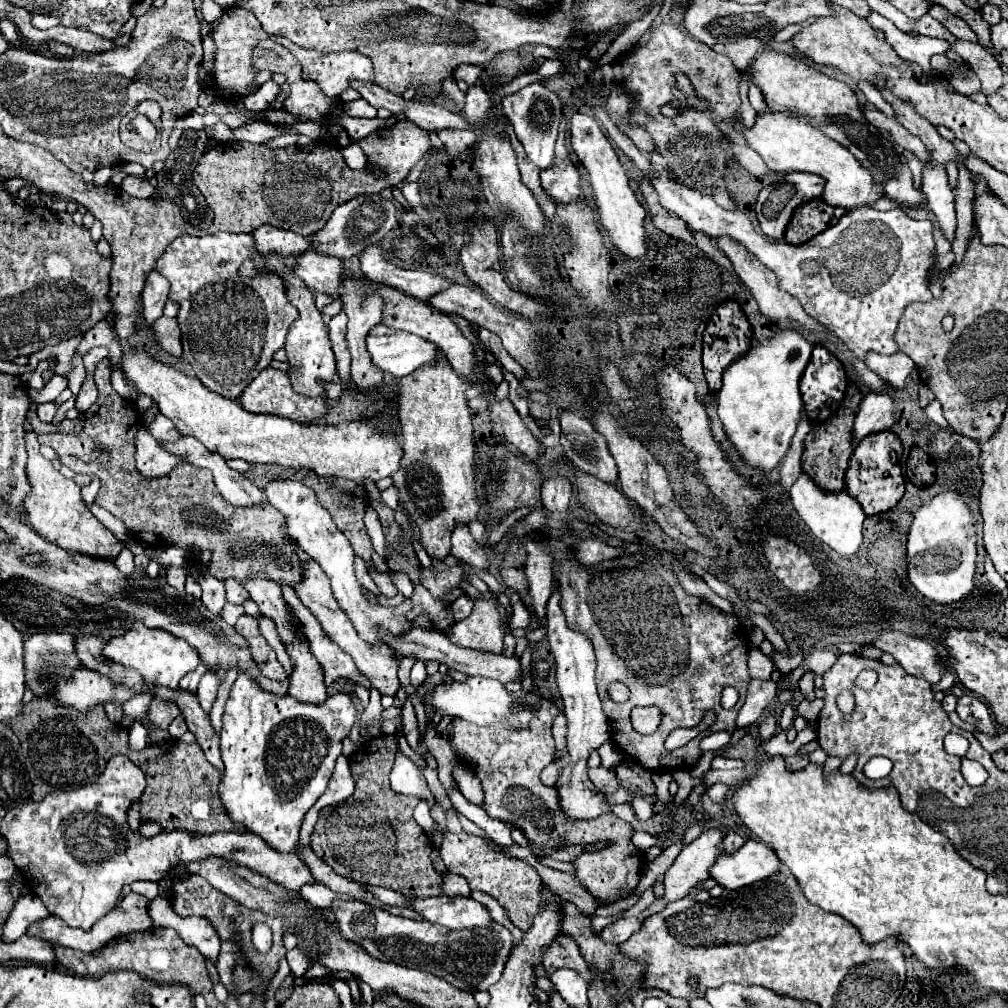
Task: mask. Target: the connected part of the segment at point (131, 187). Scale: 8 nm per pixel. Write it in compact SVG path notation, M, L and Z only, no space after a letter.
M128 175L128 177L120 183L120 187L122 187L126 193L134 195L134 197L152 197L154 191L156 191L156 189L148 183L146 177L132 177L132 175Z

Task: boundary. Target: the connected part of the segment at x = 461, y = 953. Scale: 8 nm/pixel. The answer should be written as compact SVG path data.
M336 899L332 911L340 923L340 931L344 931L344 935L348 935L348 939L352 939L354 943L360 943L368 951L368 955L432 973L452 983L452 987L472 993L488 991L488 987L500 979L514 947L512 933L500 923L490 923L488 927L478 927L474 931L452 931L430 921L396 917L392 913L384 913L382 909L368 907L366 903L344 899Z

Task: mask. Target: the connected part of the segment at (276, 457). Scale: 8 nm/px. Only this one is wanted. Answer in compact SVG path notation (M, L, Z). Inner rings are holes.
M130 347L124 351L118 365L110 363L110 369L120 369L130 385L142 395L148 395L156 401L162 415L166 415L180 433L196 437L208 451L222 455L224 459L244 459L248 463L278 463L286 467L308 467L322 477L342 477L342 479L374 479L380 481L390 477L402 459L400 439L392 435L380 435L374 427L368 427L364 421L348 421L338 425L300 425L276 415L252 415L240 407L238 401L224 399L208 391L196 377L188 377L182 371L154 359L144 347Z

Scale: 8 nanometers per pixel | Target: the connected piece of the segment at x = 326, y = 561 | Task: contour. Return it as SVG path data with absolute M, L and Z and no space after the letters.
M270 481L264 493L266 493L268 501L280 513L286 515L288 533L294 537L298 547L302 551L306 551L322 567L322 571L330 579L334 599L340 603L340 607L344 609L346 617L356 627L358 635L370 647L388 645L390 637L402 637L412 629L412 621L408 619L408 613L414 609L414 605L412 605L410 599L404 599L396 607L382 607L382 605L374 605L374 603L368 601L366 593L362 591L362 583L356 579L356 571L354 571L354 557L356 555L354 555L348 539L332 523L330 513L318 503L316 493L310 487L306 487L300 481Z

